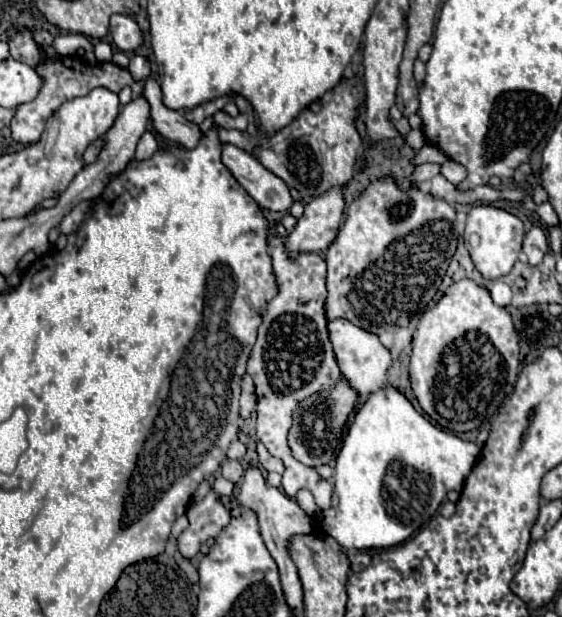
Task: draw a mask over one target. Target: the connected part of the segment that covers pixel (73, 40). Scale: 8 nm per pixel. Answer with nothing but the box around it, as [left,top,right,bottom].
[53,33,95,61]

